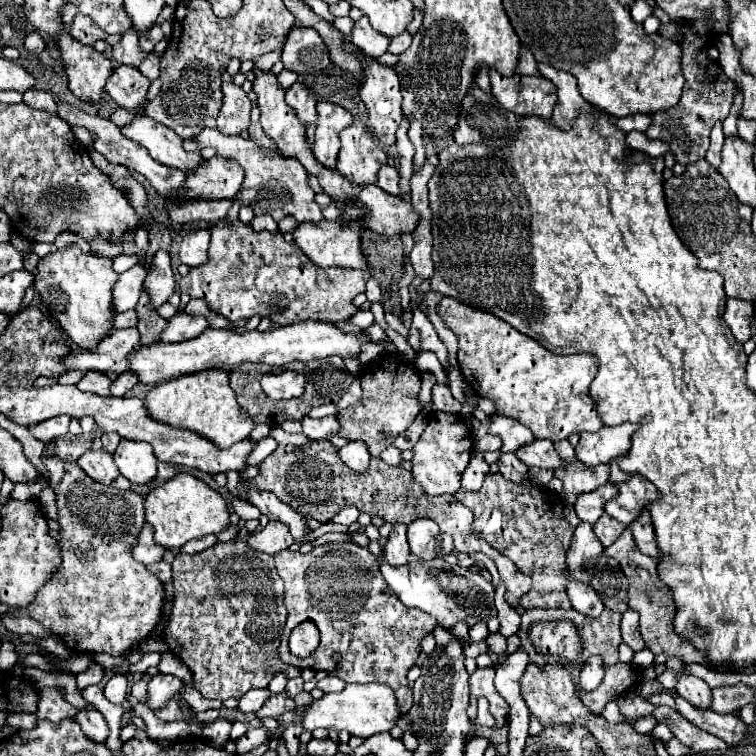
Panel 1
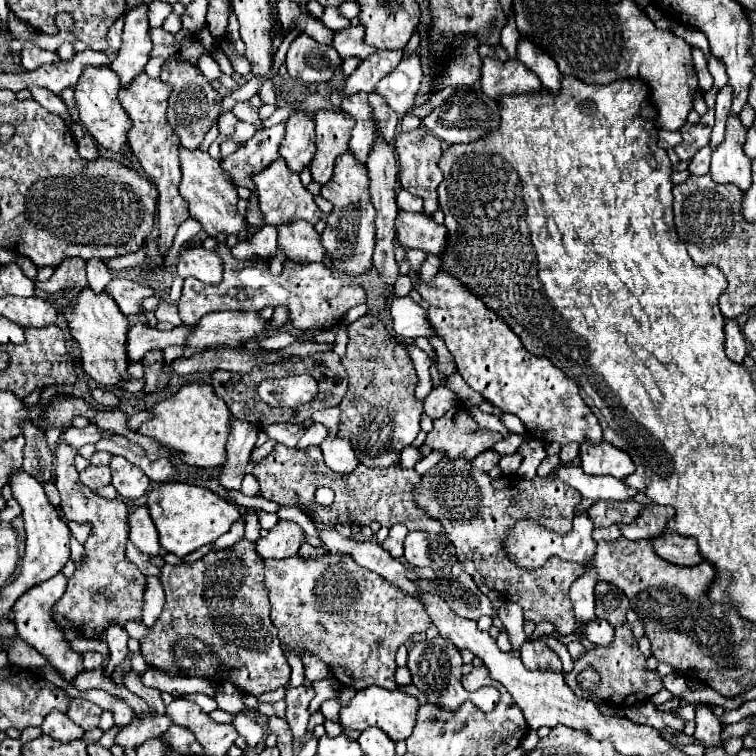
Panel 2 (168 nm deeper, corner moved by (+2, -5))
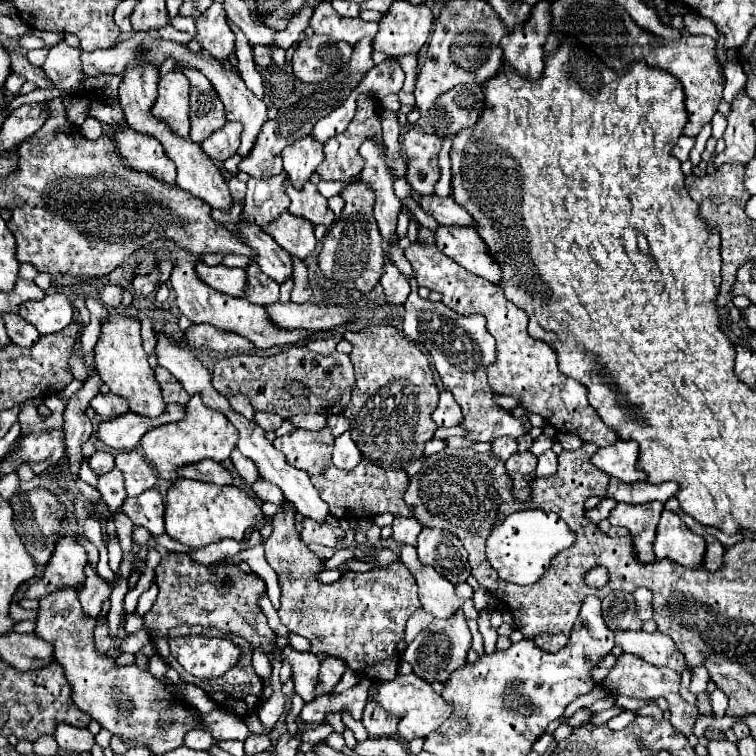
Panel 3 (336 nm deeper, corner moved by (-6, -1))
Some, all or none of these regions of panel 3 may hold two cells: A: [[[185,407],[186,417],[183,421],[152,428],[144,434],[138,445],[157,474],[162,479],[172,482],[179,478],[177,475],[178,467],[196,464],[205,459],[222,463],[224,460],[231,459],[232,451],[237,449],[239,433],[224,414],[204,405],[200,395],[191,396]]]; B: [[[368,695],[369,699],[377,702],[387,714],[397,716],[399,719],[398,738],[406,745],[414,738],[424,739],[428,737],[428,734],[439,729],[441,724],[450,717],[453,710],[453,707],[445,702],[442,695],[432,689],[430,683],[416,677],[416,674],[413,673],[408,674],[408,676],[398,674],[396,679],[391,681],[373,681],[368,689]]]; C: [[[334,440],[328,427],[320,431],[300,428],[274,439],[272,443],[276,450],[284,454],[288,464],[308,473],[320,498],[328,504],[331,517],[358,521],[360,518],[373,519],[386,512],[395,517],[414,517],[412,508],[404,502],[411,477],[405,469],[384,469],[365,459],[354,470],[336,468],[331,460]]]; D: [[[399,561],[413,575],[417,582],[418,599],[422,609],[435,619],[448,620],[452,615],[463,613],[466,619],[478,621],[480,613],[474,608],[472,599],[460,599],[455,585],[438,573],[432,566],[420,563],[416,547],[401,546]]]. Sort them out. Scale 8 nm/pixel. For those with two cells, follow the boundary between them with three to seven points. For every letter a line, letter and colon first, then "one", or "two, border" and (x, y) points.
A: one
B: one
C: one
D: one

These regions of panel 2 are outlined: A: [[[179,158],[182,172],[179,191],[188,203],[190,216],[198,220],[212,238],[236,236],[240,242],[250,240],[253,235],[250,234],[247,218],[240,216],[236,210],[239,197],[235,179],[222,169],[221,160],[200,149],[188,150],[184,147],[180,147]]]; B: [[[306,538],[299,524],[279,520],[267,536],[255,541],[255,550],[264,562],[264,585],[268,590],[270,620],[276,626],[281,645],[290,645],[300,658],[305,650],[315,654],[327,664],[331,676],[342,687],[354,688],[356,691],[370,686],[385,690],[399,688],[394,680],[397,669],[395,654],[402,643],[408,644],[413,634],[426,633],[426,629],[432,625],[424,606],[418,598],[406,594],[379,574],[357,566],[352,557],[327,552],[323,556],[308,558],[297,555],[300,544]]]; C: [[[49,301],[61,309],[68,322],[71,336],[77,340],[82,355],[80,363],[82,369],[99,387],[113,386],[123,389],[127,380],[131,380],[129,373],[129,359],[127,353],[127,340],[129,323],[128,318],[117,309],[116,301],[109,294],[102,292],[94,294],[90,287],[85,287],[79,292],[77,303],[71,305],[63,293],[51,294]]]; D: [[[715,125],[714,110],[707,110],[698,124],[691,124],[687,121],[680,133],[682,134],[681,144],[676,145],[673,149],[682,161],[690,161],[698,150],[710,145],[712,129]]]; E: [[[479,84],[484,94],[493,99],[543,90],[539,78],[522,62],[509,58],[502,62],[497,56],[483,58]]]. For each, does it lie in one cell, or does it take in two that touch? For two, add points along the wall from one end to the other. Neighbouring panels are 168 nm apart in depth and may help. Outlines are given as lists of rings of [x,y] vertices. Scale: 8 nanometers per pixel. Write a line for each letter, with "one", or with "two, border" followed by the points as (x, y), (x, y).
A: one
B: two, border (296, 555), (289, 555), (285, 558), (268, 557), (263, 559)
C: one
D: one
E: one

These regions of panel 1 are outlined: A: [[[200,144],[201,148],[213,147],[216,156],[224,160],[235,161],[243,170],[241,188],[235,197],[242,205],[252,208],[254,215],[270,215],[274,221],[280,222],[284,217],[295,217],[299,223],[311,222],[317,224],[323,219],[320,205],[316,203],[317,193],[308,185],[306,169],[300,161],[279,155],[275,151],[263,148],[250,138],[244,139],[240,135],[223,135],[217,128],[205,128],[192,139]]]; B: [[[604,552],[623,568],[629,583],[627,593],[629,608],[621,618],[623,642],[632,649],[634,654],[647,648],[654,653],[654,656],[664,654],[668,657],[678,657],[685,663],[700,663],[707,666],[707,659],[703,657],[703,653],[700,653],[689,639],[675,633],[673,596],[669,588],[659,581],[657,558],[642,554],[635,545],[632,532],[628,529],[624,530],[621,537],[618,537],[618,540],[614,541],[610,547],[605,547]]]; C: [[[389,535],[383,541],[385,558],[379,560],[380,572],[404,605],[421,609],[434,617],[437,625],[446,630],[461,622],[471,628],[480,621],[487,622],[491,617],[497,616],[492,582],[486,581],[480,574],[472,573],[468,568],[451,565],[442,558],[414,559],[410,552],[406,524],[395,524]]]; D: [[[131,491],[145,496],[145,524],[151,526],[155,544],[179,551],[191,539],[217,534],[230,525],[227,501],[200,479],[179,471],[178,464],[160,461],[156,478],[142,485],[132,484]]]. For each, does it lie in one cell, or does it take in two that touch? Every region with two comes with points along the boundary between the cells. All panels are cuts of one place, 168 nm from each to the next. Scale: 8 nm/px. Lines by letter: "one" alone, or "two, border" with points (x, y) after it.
A: one
B: two, border (629, 608), (638, 615), (638, 630), (646, 647)
C: two, border (412, 558), (399, 566), (391, 566), (383, 559)
D: two, border (179, 472), (161, 484), (144, 495)

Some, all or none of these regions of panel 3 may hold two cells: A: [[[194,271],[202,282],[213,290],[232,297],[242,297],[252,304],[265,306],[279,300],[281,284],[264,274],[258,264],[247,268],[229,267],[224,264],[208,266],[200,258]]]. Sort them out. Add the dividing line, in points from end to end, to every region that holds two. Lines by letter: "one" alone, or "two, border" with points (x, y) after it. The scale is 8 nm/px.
A: two, border (245, 268), (246, 279), (243, 291), (240, 294), (241, 296)

